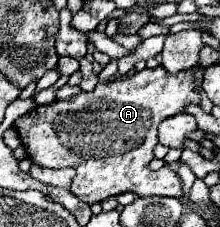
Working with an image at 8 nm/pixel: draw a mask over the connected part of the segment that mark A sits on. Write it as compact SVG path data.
M160 65L156 69L144 69L134 77L98 83L94 91L82 91L70 101L54 101L32 109L16 121L16 129L32 163L52 169L76 169L72 193L88 205L126 191L134 191L140 197L182 197L178 175L172 169L150 171L148 163L158 143L158 125L182 113L188 105L200 105L196 79L202 71L204 67L196 65L172 75Z

